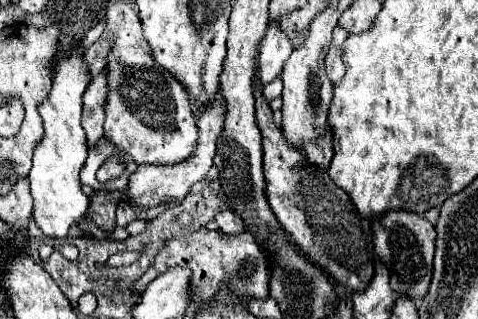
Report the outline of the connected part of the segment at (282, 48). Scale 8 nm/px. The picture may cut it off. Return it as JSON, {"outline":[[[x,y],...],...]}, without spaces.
{"outline":[[[269,26],[265,38],[259,44],[259,58],[257,58],[259,80],[263,84],[275,80],[283,72],[283,64],[287,62],[291,52],[293,52],[291,40],[277,28]]]}

